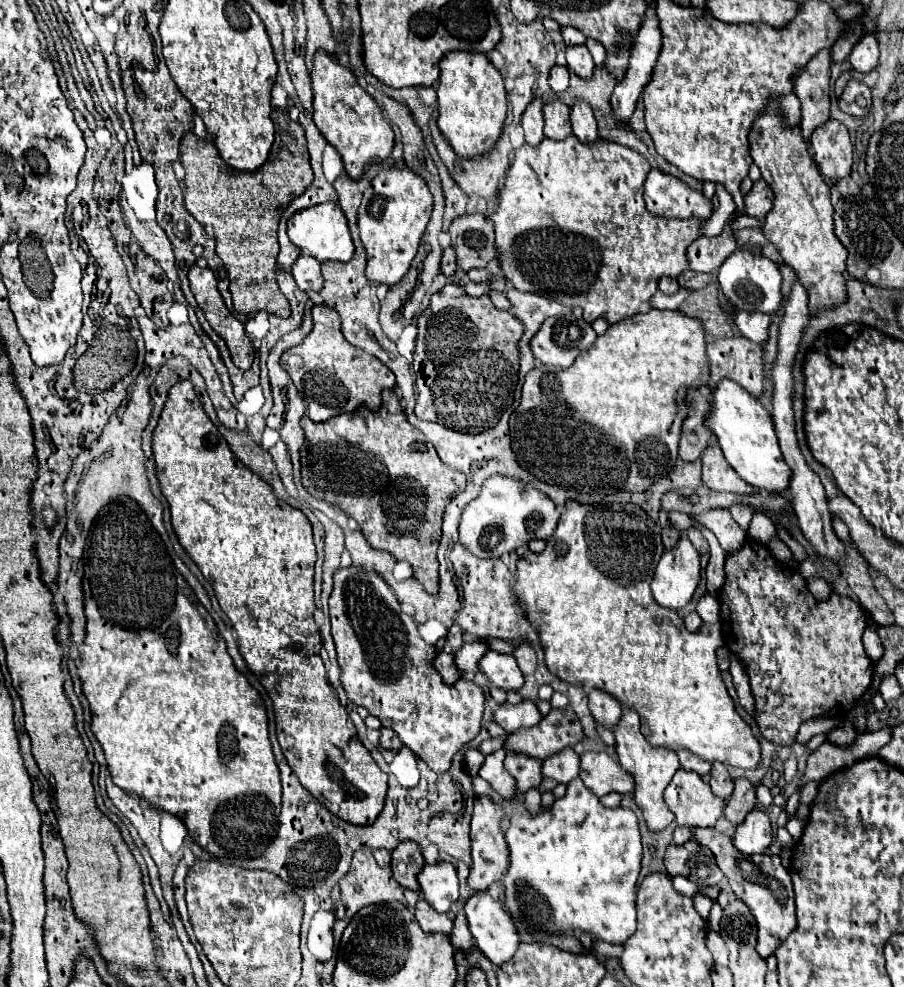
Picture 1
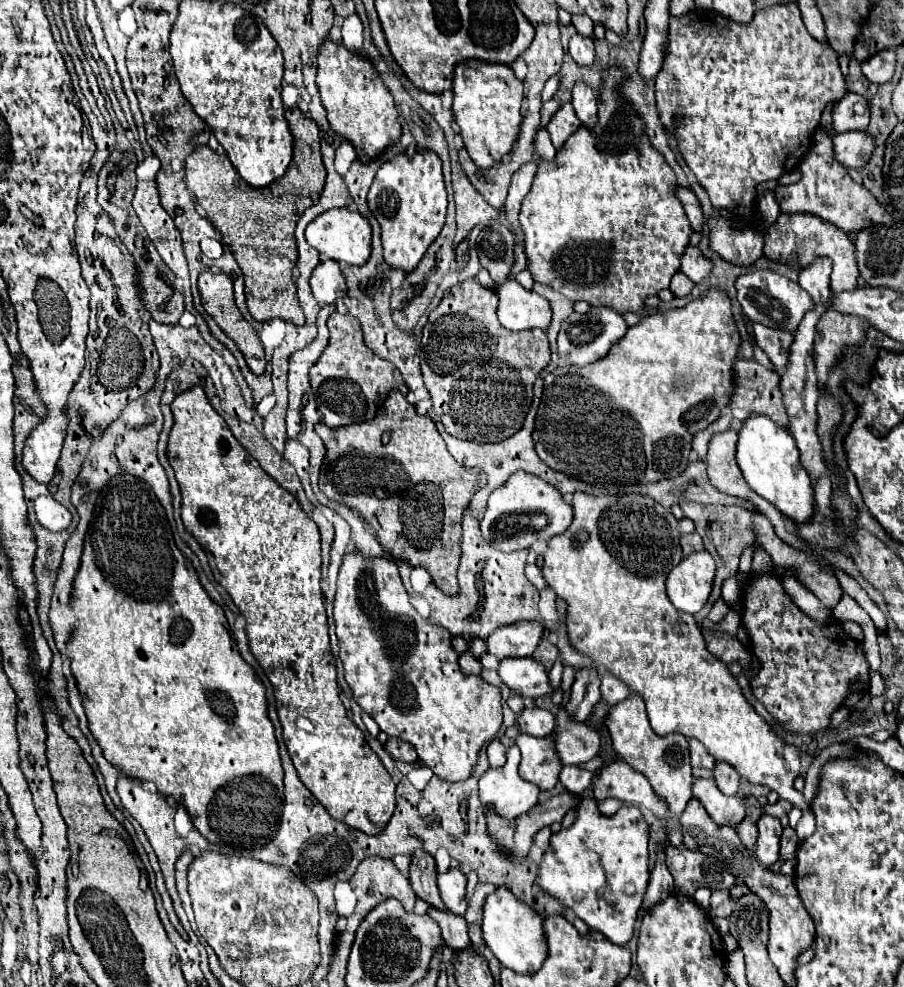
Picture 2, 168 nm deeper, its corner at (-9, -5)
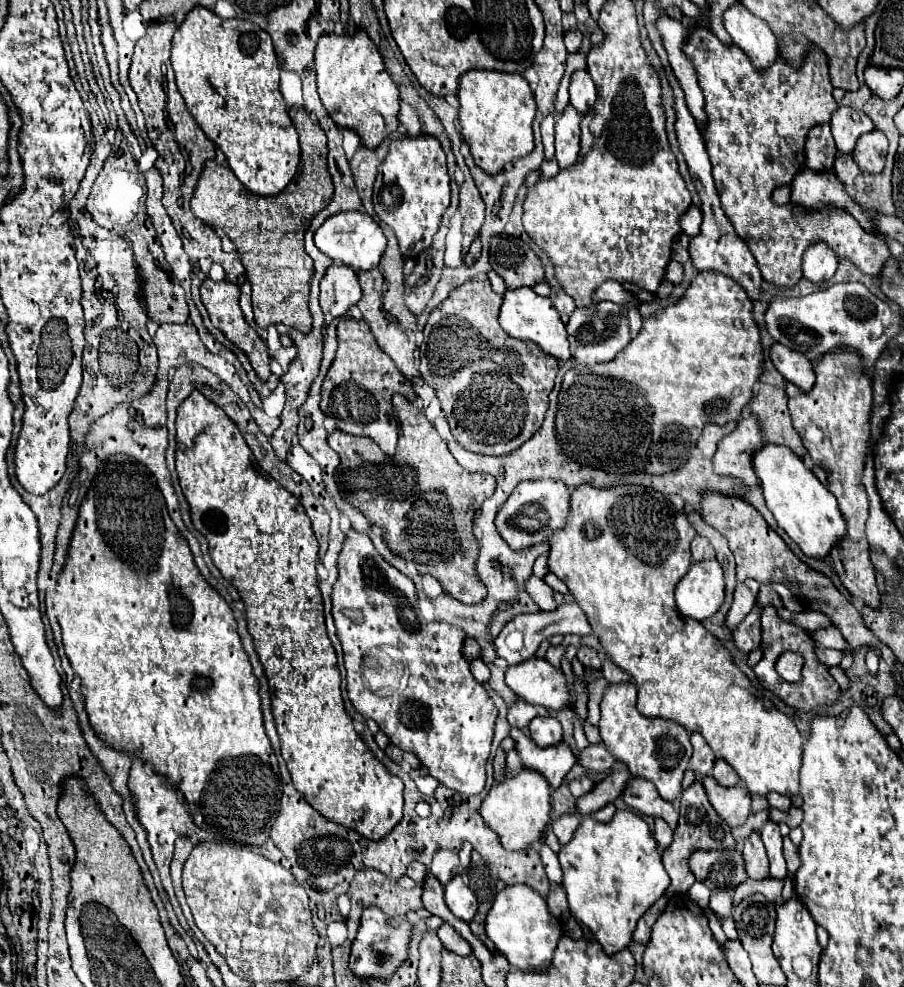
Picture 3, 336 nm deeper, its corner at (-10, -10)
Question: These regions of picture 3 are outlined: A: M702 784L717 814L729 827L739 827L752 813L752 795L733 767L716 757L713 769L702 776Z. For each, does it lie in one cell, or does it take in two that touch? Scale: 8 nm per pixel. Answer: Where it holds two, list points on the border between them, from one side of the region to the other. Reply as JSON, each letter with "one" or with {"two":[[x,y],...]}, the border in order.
{"A":{"two":[[710,774],[725,786],[740,782]]}}

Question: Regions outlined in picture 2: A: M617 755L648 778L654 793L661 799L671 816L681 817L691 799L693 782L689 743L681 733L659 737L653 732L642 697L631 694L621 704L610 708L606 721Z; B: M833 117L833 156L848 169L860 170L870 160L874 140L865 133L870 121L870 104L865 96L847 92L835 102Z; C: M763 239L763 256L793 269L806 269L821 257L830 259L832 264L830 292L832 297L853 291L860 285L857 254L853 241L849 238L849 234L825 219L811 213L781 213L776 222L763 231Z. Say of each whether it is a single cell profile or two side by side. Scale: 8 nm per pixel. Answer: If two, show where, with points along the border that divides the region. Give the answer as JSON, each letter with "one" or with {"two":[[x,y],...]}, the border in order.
{"A":"one","B":{"two":[[864,131],[855,129],[835,134]]},"C":"one"}

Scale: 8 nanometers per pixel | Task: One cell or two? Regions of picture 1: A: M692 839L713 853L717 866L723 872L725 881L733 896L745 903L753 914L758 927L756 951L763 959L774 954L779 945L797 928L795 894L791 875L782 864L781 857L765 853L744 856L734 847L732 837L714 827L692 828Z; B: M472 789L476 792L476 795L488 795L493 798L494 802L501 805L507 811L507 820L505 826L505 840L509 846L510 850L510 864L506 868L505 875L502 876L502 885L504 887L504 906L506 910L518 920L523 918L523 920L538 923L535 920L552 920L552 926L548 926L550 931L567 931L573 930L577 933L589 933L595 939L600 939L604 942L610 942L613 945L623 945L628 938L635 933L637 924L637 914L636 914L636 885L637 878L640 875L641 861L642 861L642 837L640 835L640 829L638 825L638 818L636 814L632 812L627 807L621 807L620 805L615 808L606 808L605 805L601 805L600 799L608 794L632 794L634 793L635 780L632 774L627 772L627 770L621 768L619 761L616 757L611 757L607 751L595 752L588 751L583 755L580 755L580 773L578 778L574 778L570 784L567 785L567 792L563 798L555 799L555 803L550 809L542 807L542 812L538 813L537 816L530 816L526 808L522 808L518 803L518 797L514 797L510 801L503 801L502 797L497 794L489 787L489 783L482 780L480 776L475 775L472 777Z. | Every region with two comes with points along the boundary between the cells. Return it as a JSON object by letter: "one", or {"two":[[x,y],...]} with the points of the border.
{"A":"one","B":{"two":[[578,778],[588,788],[600,798]]}}

